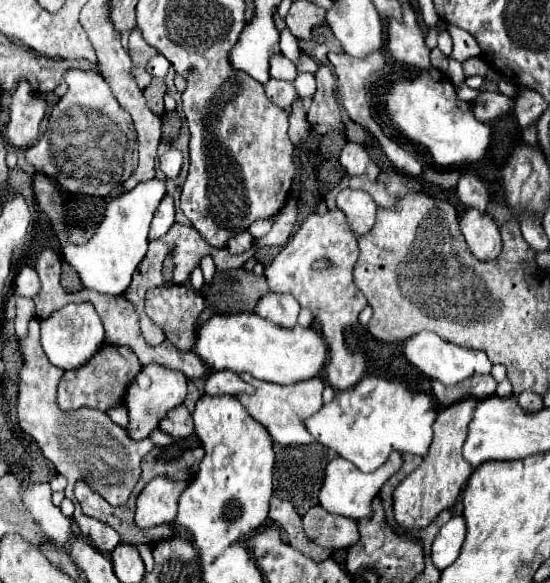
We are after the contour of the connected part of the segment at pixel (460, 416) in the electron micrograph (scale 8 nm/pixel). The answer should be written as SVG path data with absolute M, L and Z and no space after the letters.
M466 399L460 403L454 403L452 407L446 407L436 423L434 423L434 439L430 445L430 451L426 453L422 465L412 471L394 491L394 517L406 531L416 531L426 527L440 511L452 507L456 503L456 497L462 489L462 485L472 475L470 463L462 457L462 445L468 435L468 423L470 415L474 413L476 399Z

